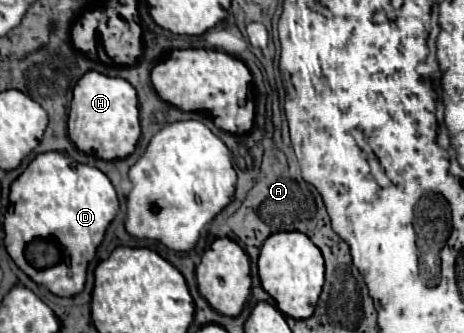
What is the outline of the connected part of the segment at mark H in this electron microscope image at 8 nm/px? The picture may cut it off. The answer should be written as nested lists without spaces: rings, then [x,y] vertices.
[[[86,72],[74,86],[74,98],[68,112],[68,136],[78,150],[102,160],[130,156],[140,138],[136,90],[124,78]]]

